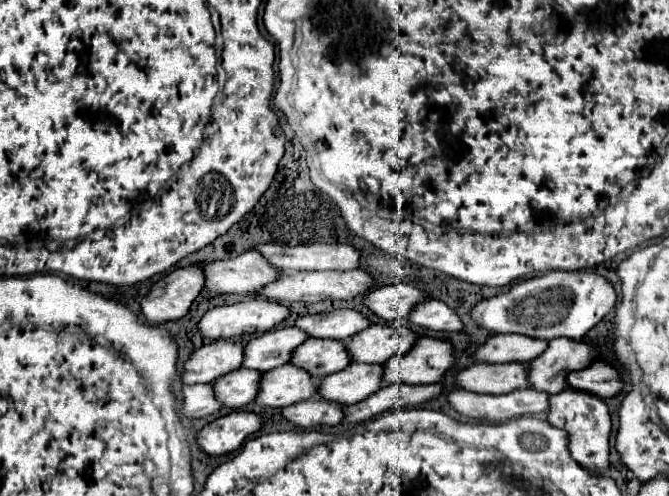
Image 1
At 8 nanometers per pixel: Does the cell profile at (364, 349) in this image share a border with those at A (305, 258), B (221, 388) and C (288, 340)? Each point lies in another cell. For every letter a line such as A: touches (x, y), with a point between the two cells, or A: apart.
A: apart
B: apart
C: apart

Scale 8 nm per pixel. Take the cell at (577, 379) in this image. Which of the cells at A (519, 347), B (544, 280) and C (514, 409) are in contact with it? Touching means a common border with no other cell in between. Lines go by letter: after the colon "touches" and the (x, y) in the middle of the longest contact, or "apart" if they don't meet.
A: apart
B: apart
C: apart

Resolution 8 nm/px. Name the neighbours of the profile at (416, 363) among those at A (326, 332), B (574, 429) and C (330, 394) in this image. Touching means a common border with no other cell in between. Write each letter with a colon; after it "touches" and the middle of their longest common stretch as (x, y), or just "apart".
A: apart
B: apart
C: touches (381, 375)

